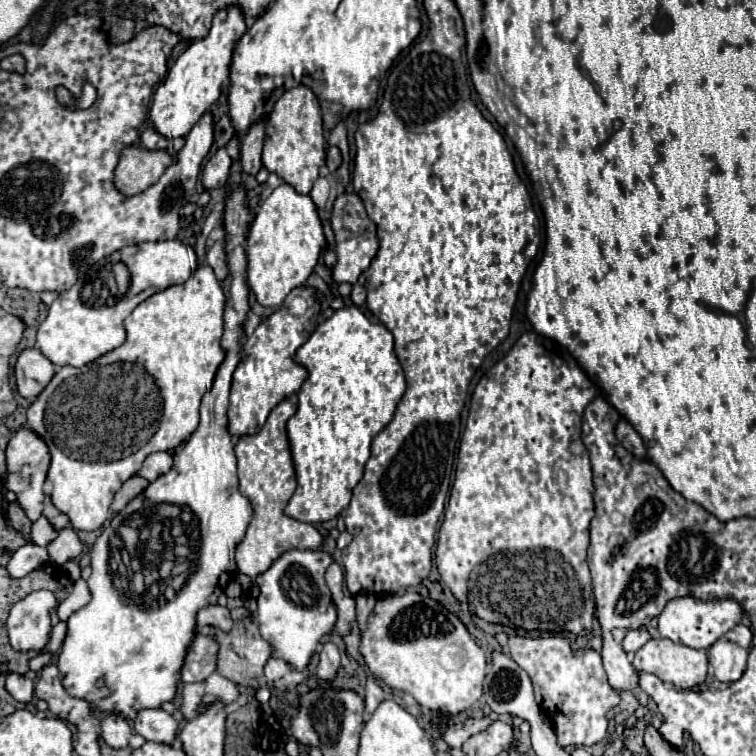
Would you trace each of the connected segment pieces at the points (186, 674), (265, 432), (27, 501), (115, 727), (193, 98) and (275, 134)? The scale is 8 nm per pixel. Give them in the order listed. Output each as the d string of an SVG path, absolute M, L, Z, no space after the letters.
M196 632L194 642L186 654L182 666L182 682L202 682L216 670L216 654L218 644L210 636L202 636Z
M292 400L280 402L276 408L272 408L266 424L258 434L242 436L236 444L238 488L240 494L248 496L254 508L254 516L250 520L246 536L236 548L236 564L238 564L238 572L248 574L250 578L256 578L262 572L266 572L272 566L272 562L278 560L278 556L282 556L286 550L292 548L316 550L322 548L324 544L322 534L312 524L294 520L284 514L284 506L288 504L290 496L296 490L294 464L292 464L288 434L286 434L286 422L294 412L296 412L296 404Z
M22 426L14 432L14 436L10 438L10 444L6 448L6 462L8 462L8 480L6 480L6 488L16 492L18 496L18 504L22 506L22 510L26 512L26 516L34 522L42 516L42 500L44 500L44 480L46 480L46 472L50 468L50 452L46 442L28 426Z
M110 714L100 724L100 736L110 748L126 748L132 736L132 728L124 716Z
M228 6L214 14L210 34L202 40L194 40L170 68L166 80L156 88L150 108L152 126L172 138L186 136L192 126L202 118L204 112L220 98L224 90L230 88L230 60L236 42L246 32L246 22L240 6Z
M306 86L290 88L278 98L274 110L268 116L262 164L270 172L276 172L286 184L292 184L296 192L308 194L320 174L320 166L326 160L324 142L322 112L316 94Z

